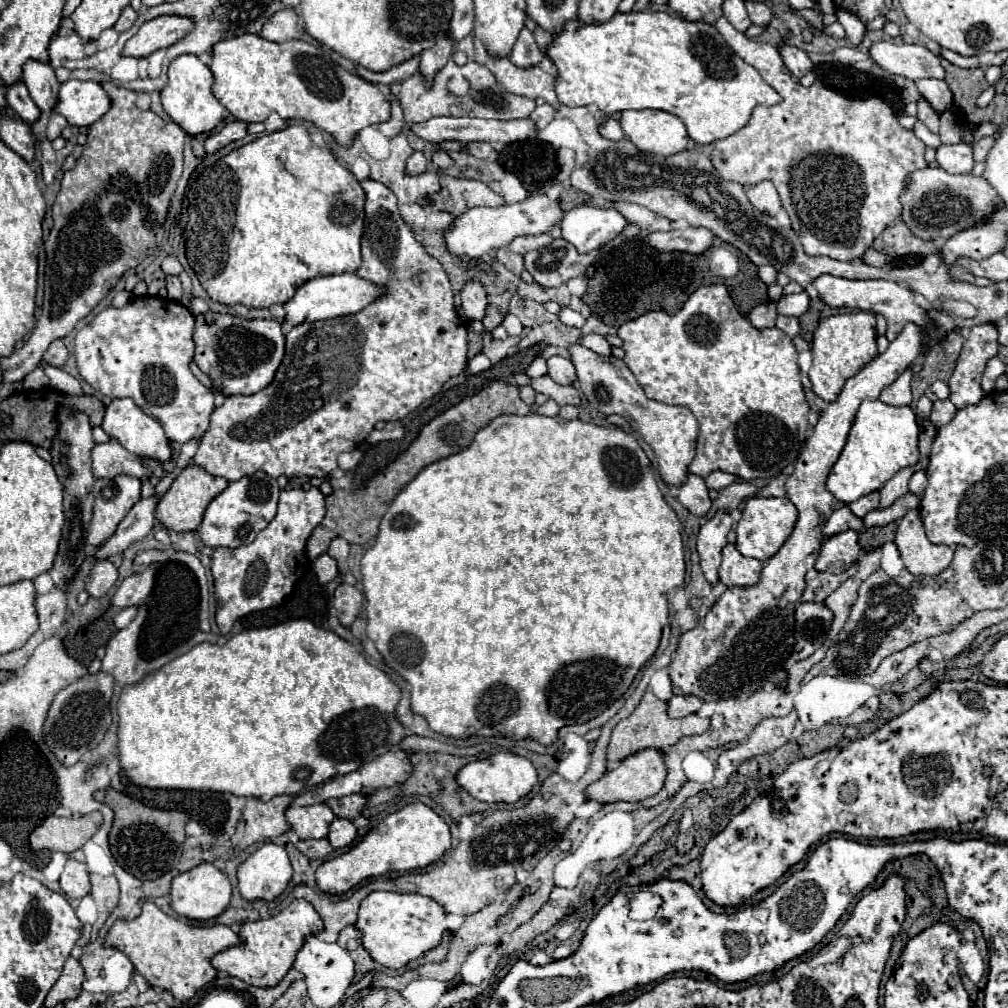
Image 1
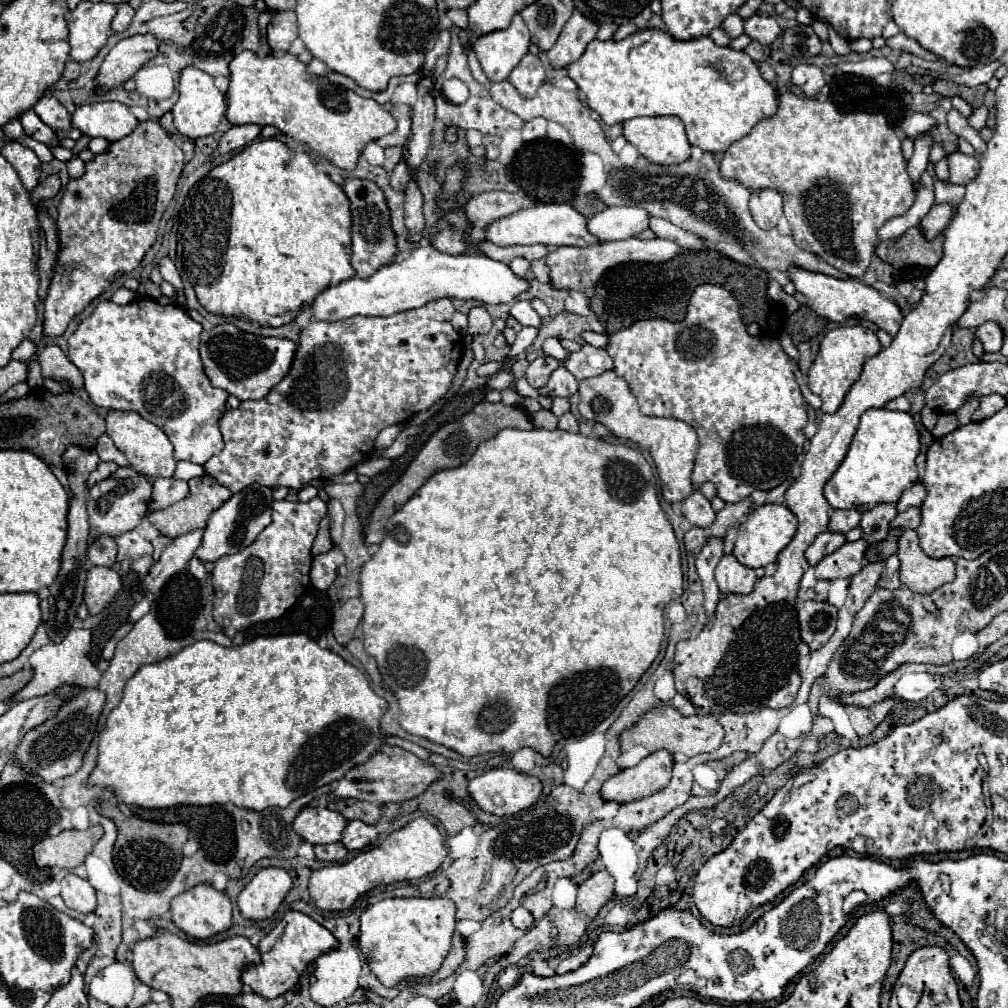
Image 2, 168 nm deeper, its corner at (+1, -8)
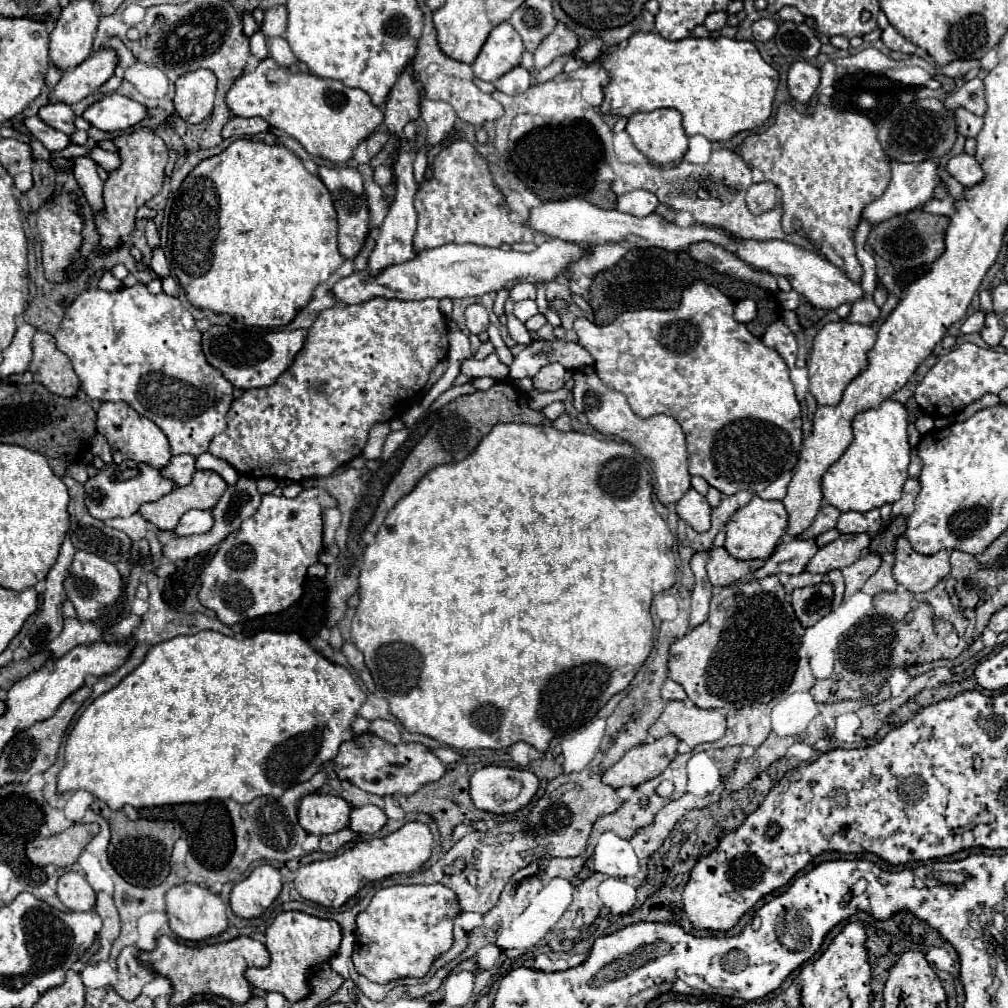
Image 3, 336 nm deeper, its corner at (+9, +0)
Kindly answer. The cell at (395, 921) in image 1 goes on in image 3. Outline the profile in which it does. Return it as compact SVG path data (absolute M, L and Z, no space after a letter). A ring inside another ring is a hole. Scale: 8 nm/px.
M443 884L381 888L373 896L369 906L363 912L359 912L359 916L357 916L357 930L355 930L357 934L355 934L355 950L353 950L353 964L355 964L357 972L377 984L387 984L395 978L405 978L405 976L423 978L429 972L431 964L437 960L437 956L441 956L443 952L447 952L451 948L451 944L453 944L451 918L455 918L459 914L459 910L461 908L457 904L455 892Z

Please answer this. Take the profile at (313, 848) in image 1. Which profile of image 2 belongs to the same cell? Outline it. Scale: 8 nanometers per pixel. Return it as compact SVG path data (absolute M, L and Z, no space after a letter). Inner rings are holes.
M333 842L333 844L325 844L325 846L315 846L315 854L319 860L323 862L337 862L343 860L347 856L347 848L341 842Z

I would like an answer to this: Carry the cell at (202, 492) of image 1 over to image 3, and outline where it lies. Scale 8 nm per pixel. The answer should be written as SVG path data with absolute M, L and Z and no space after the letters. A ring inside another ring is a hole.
M199 470L189 486L175 488L157 502L143 504L139 514L159 530L173 530L185 512L213 508L225 490L227 482L219 474Z

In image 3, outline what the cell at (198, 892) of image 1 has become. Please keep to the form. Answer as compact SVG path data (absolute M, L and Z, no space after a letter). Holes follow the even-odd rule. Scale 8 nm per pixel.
M179 884L173 886L167 896L167 916L171 930L183 938L183 940L205 940L209 936L217 936L227 928L227 914L225 914L225 902L219 894L213 894L211 890L199 886L199 884Z

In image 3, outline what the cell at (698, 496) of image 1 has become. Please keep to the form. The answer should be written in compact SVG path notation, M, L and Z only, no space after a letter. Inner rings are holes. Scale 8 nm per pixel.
M689 488L685 492L685 496L677 502L677 514L697 532L705 532L709 530L711 522L709 522L709 514L711 514L711 506L705 500L705 496L701 496L697 490Z

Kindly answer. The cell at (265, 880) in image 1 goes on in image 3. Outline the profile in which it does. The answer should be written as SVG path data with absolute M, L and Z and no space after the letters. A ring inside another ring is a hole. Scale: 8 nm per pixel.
M261 864L257 868L253 868L253 872L245 880L241 880L233 886L229 906L241 918L255 918L255 916L261 916L273 904L273 900L279 896L279 892L281 892L281 872L271 864Z

